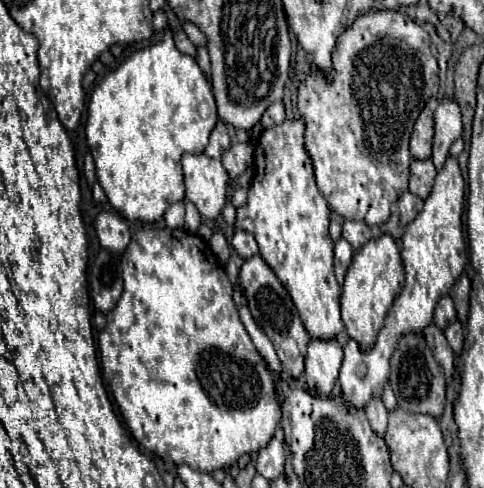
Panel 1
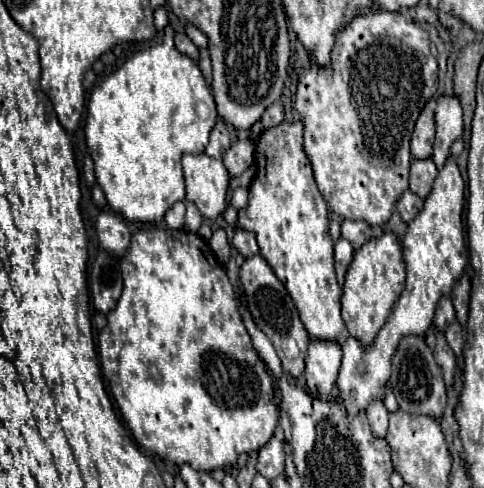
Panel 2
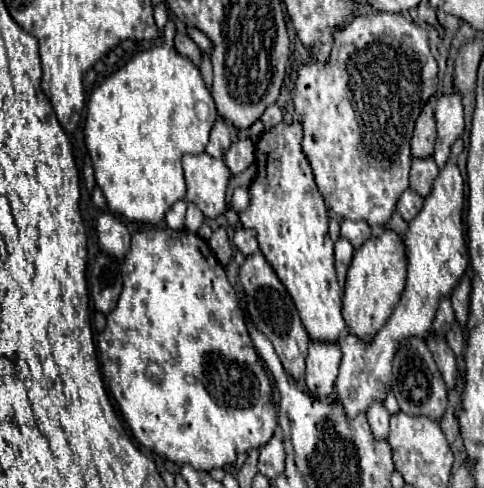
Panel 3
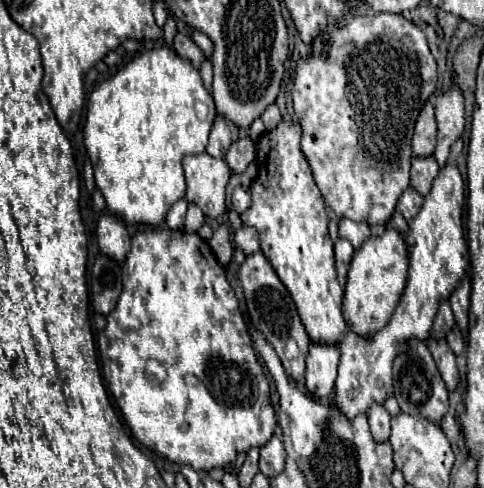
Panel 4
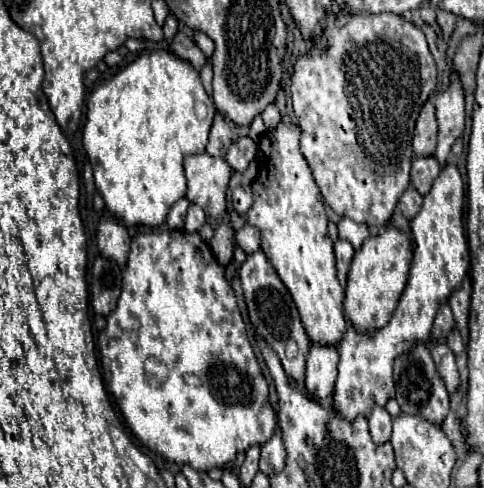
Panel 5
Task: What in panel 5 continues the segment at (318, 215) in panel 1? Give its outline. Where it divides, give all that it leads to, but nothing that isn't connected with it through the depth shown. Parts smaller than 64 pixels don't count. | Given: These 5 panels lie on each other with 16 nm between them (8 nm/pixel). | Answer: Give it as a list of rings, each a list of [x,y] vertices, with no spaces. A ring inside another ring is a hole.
[[[278,124],[276,130],[266,134],[260,140],[260,158],[258,160],[258,178],[254,182],[254,204],[244,214],[246,222],[256,226],[262,234],[262,250],[266,252],[268,260],[276,268],[280,280],[292,294],[296,308],[300,312],[302,324],[314,344],[328,344],[336,346],[344,332],[346,332],[346,318],[344,318],[344,288],[338,284],[336,278],[336,262],[334,262],[334,248],[332,240],[328,240],[328,218],[324,212],[324,202],[320,190],[312,178],[310,166],[300,154],[300,128]]]

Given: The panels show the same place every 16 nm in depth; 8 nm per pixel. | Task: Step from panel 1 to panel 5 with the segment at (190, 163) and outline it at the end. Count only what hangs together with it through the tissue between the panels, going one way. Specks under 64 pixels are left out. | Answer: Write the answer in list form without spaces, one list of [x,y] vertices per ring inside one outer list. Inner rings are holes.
[[[202,152],[186,156],[184,170],[188,180],[186,198],[202,206],[208,216],[222,216],[226,212],[226,188],[234,174],[232,166],[224,158],[214,158],[208,152]]]

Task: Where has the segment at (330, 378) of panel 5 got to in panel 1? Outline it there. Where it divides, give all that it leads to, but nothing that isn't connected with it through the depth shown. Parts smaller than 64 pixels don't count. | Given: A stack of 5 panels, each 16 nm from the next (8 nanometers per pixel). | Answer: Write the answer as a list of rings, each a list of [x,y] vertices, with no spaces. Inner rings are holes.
[[[312,338],[306,354],[306,384],[312,394],[330,396],[338,380],[342,364],[342,346],[338,340],[320,340]]]

